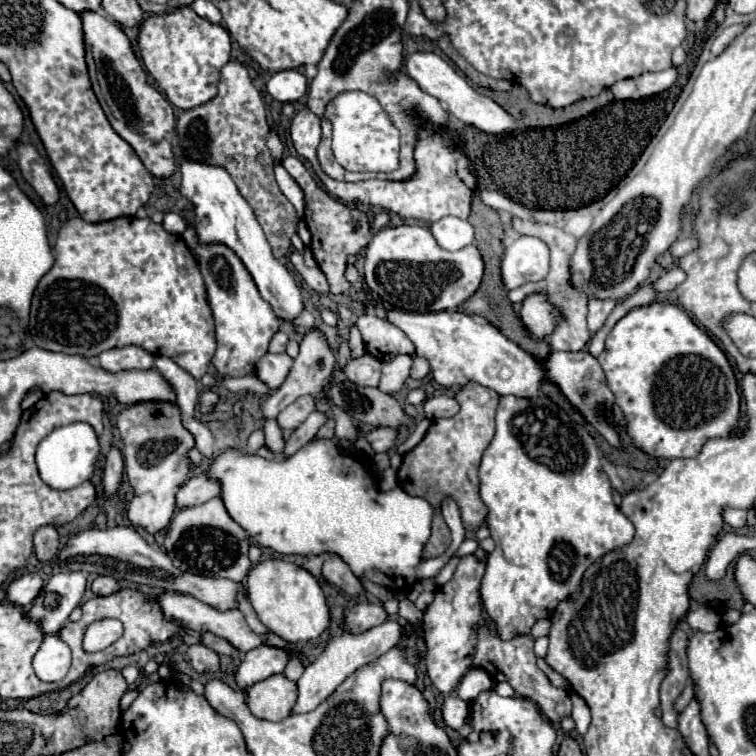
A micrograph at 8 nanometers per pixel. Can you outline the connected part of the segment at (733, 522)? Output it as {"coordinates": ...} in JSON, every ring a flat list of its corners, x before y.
{"coordinates":[[726,508,726,510,724,510,724,522,730,524,732,528,742,528,742,526,746,524,746,514,748,514,748,510]]}

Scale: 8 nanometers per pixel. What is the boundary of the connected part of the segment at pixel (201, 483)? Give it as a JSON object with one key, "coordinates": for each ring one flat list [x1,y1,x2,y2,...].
{"coordinates":[[202,474,182,484,176,502,178,502,178,508,186,508,186,506,202,504,216,494,220,494,220,482,216,478,210,478,208,474]]}

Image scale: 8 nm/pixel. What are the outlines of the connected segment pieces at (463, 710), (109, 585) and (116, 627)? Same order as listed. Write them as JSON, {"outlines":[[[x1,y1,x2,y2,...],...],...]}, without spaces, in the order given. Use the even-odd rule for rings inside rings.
{"outlines":[[[456,696,446,698,444,708,442,708,442,714,444,714,446,726,450,726,454,730,458,730,464,724,468,724,468,704,464,700,456,698]],[[98,576,92,582,92,592,98,596,108,596,108,594,114,594,116,590,118,590,118,582,110,576]],[[114,618,96,620,86,628,82,648,86,652,98,652,98,650,108,648,120,636,122,636,122,622,120,620,114,620]]]}

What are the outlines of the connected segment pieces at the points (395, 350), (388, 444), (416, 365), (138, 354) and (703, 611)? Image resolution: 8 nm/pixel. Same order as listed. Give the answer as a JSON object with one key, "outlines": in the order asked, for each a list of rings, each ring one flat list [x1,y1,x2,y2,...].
{"outlines":[[[362,314,356,326,362,334,366,352,378,360,392,360,398,354,414,354,412,340,400,328,394,328,374,314]],[[376,428,368,432,368,442,375,453,389,451,395,446,396,440,398,440,398,432,394,428]],[[412,356,412,368,410,368,410,376,414,378,414,380,422,380,426,374,430,372,430,364,428,364,428,360,426,358,422,358,422,356]],[[138,346,112,348,98,356,98,366,106,372,124,372,124,370,150,370,154,366,154,356]],[[700,606,700,608,694,608,688,612,686,622,690,624,690,628,694,632,716,632,722,620,720,620,720,614,714,612,712,608]]]}

